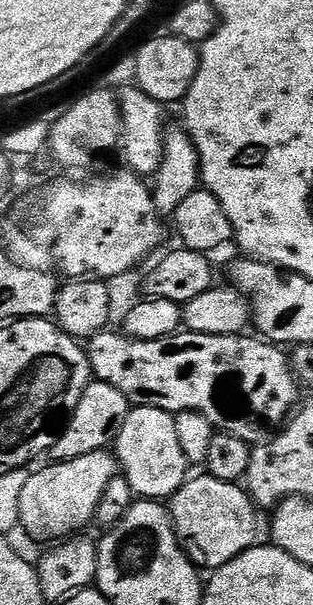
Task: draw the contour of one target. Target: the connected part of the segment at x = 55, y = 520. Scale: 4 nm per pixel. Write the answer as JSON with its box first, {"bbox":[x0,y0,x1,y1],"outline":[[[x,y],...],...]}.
{"bbox":[19,449,118,545],"outline":[[[102,449],[69,462],[49,462],[47,466],[41,471],[33,470],[22,488],[19,530],[36,543],[52,545],[83,532],[80,530],[95,520],[106,485],[117,478],[118,464],[109,450]]]}

